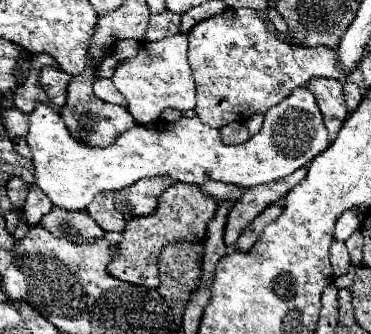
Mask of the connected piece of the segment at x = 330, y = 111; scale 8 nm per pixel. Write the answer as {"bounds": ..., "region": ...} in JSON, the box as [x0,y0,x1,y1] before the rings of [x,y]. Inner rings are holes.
{"bounds":[307,78,349,142],"region":[[[311,78],[307,88],[311,88],[319,104],[319,110],[323,114],[323,120],[329,132],[329,140],[333,142],[345,118],[349,116],[349,110],[343,98],[343,86],[339,80],[333,80],[333,78]]]}

